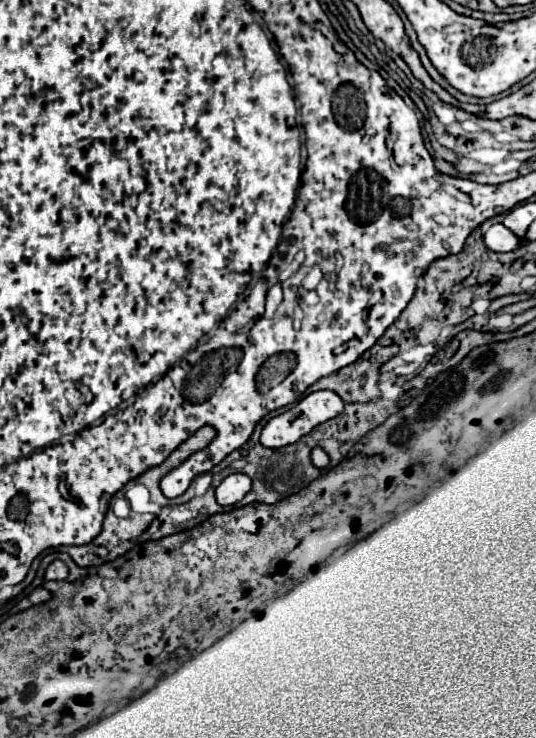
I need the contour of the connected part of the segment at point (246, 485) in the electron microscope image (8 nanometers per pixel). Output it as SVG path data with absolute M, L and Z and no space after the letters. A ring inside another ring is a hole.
M231 473L217 487L217 503L223 507L235 505L249 493L249 489L251 489L251 479L247 475Z

